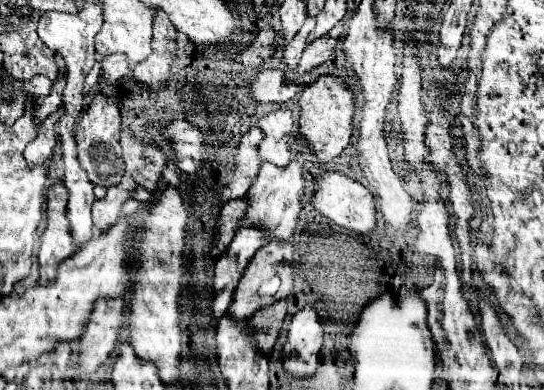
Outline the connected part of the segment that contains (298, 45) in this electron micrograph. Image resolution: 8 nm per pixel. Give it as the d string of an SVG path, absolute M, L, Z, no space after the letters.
M306 18L304 26L298 30L298 34L292 38L292 42L284 48L284 56L282 56L282 62L288 66L288 68L296 68L298 62L300 62L300 56L306 48L306 38L308 34L314 30L314 24L316 24L316 18Z

